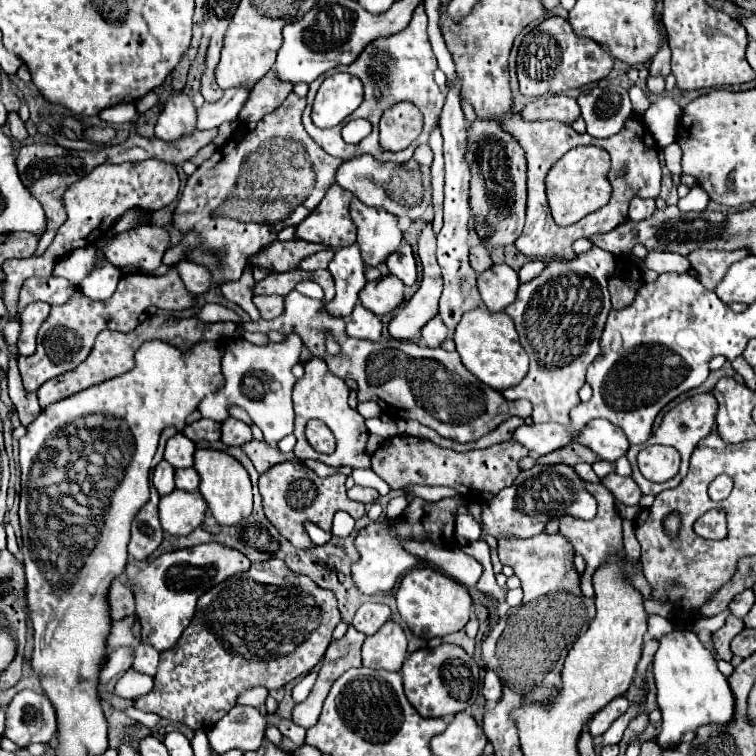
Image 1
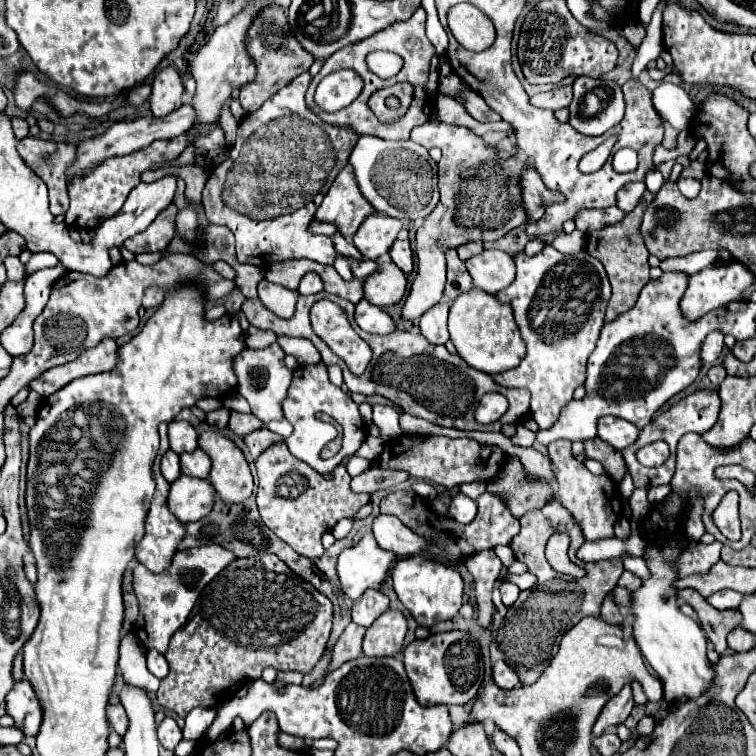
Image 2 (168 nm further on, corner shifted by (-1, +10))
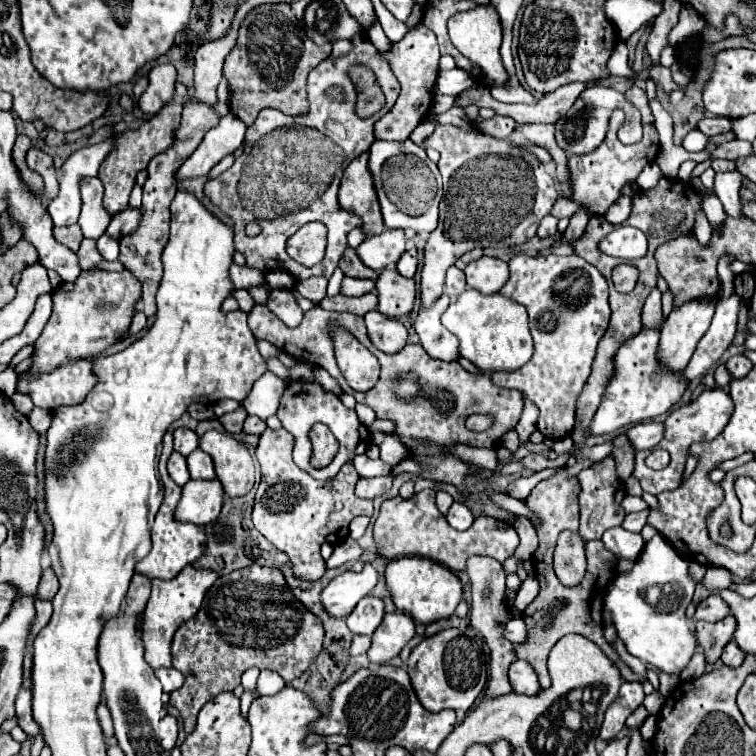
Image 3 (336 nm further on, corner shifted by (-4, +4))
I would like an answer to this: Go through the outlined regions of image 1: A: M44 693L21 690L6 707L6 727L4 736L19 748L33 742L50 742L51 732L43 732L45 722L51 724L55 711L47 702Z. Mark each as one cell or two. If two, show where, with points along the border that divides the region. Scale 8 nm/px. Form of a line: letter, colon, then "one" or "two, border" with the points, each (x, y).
A: one

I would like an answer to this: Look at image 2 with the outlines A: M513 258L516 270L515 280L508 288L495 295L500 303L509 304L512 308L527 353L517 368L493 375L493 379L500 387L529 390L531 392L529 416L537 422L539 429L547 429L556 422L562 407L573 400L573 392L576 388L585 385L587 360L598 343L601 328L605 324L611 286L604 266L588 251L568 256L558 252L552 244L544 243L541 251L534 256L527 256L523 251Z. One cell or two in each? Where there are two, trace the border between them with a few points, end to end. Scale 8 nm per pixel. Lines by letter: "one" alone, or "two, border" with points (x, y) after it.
A: one

